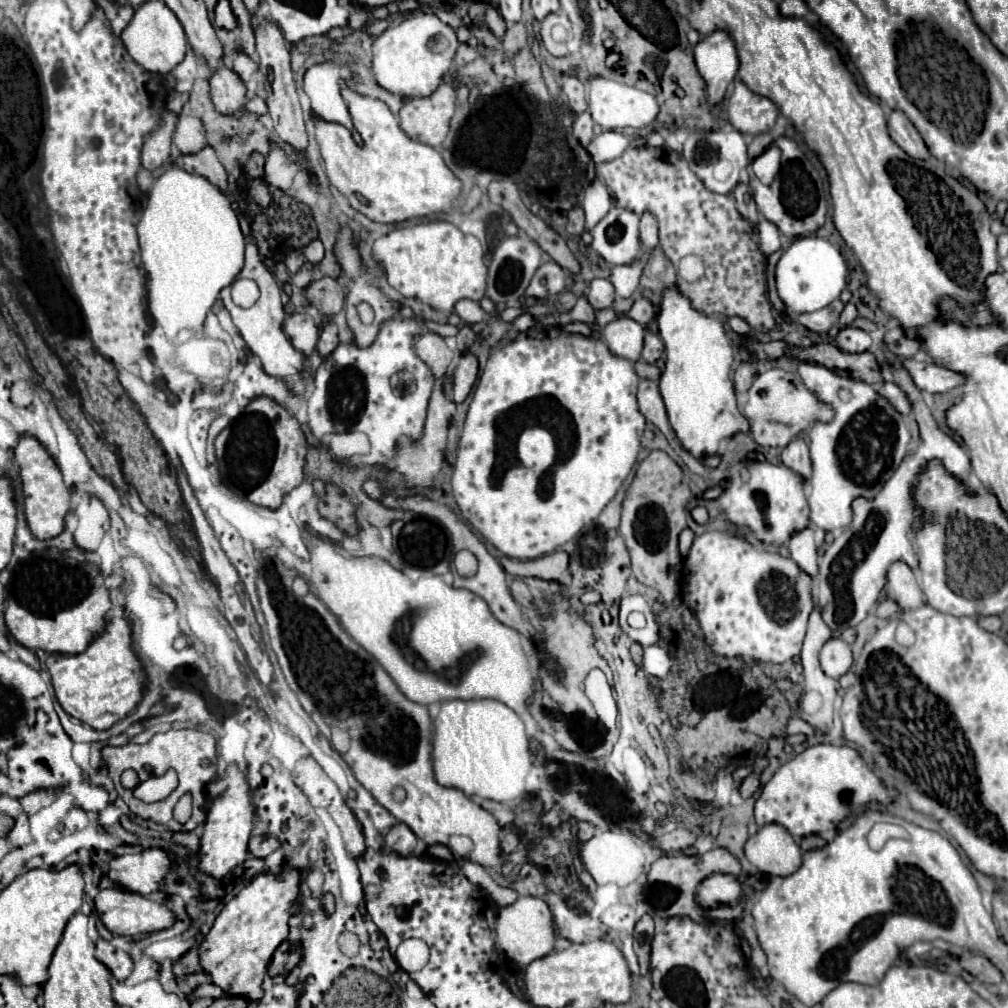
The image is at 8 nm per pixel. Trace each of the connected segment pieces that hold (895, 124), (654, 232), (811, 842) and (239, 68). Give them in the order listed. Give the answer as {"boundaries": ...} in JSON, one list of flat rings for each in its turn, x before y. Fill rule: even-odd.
{"boundaries":[[[892,110,890,120,888,120,888,130,890,130,890,138,912,158,918,160,928,160,930,152,924,144,924,140,920,138,918,130,912,126,912,122,900,112,900,110]],[[644,212,640,220,640,244,648,250,654,250,658,246,658,224,650,212]],[[810,834,810,836,806,836,806,838,800,838,800,848,802,848,804,852,814,850,814,848,822,848,824,844,826,844,826,840,822,840,818,834]],[[238,54,236,60,234,60,234,70,238,72,238,76,246,82,256,70,258,70,258,64,254,60,250,60,246,54]]]}

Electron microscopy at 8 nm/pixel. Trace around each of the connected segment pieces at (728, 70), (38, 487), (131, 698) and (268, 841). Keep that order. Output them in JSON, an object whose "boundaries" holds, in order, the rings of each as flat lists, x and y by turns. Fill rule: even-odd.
{"boundaries":[[[714,30,704,36,694,46,694,60,706,80,708,102,720,102,738,72,738,56,730,34,726,30]],[[20,436,14,448,14,462,20,468,22,492,24,492,24,514,30,532,38,540,50,540,64,530,64,518,70,510,70,494,62,480,62,472,44,446,34,436]],[[110,618,104,630,82,654,48,656,46,668,52,678,56,700,66,714,94,730,108,730,112,724,126,718,140,702,142,688,146,684,140,660,132,652,130,624,126,618]],[[252,836,248,842,248,852,254,858,266,858,272,850,280,848,280,842,276,838,264,838,264,836]]]}

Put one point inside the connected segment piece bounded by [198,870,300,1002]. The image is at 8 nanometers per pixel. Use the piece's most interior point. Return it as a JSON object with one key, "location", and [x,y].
{"location":[235,953]}

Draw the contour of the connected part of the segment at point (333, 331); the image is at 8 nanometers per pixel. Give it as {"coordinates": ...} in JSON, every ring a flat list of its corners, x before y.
{"coordinates":[[328,322,324,328,322,328,322,334,320,334,320,340,318,340,318,354,322,358,328,358,328,354,332,354,332,350,338,346,338,328,334,322]]}

